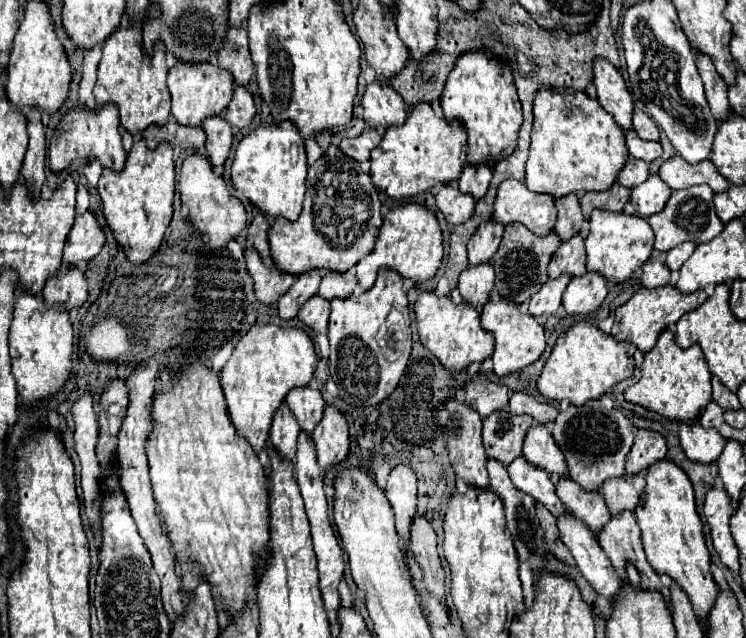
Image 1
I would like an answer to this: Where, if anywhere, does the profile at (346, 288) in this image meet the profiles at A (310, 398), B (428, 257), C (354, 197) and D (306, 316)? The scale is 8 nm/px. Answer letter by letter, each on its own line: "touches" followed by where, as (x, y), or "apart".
A: apart
B: touches (356, 279)
C: touches (338, 272)
D: touches (323, 298)

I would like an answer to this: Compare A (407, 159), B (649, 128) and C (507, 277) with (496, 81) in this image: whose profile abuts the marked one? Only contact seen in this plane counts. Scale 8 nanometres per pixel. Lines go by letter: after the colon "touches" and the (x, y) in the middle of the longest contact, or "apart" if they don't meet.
A: touches (464, 131)
B: apart
C: apart

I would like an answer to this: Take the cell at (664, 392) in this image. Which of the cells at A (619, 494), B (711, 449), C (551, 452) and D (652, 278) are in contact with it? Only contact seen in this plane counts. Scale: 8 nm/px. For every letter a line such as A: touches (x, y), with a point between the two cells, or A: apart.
A: apart
B: touches (687, 422)
C: apart
D: apart

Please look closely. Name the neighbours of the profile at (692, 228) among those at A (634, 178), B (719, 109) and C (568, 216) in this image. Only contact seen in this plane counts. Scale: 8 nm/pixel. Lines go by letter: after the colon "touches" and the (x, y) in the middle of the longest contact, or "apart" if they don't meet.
A: apart
B: apart
C: apart

